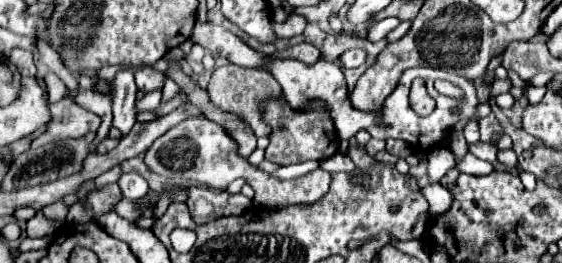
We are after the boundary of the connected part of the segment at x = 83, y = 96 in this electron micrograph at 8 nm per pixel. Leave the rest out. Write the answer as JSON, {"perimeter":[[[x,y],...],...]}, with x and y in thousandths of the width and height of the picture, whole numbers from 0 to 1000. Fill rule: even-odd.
{"perimeter":[[[165,342],[142,346],[132,373],[132,384],[149,414],[162,422],[183,452],[173,521],[165,536],[165,567],[176,551],[176,536],[183,536],[190,521],[190,498],[199,479],[199,357],[183,361]]]}

